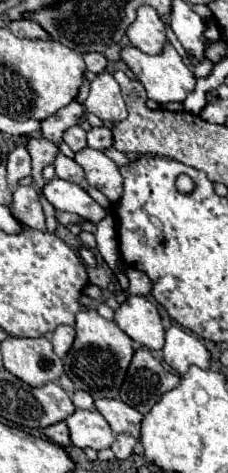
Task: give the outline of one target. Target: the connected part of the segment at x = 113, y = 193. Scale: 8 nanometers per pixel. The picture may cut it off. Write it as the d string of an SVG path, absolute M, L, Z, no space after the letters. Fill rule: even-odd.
M86 147L74 155L74 161L84 169L86 183L90 187L100 189L112 203L116 203L122 195L122 177L118 165L108 159L102 151Z

